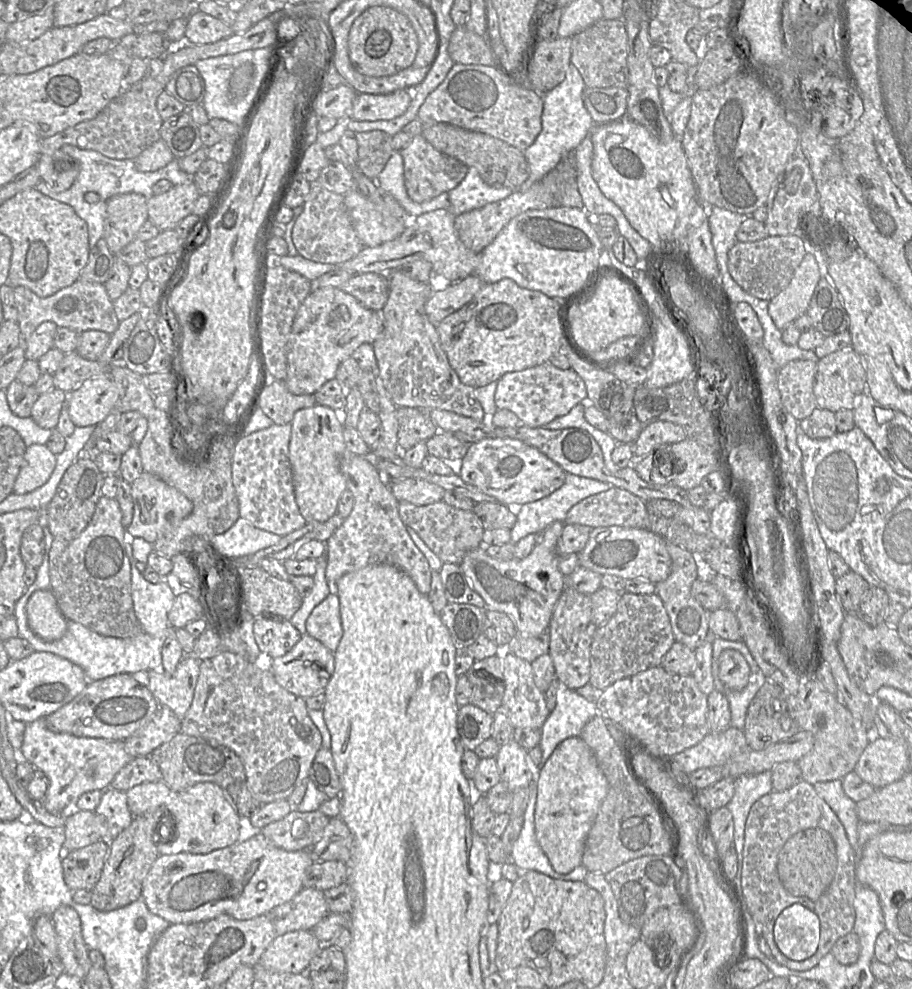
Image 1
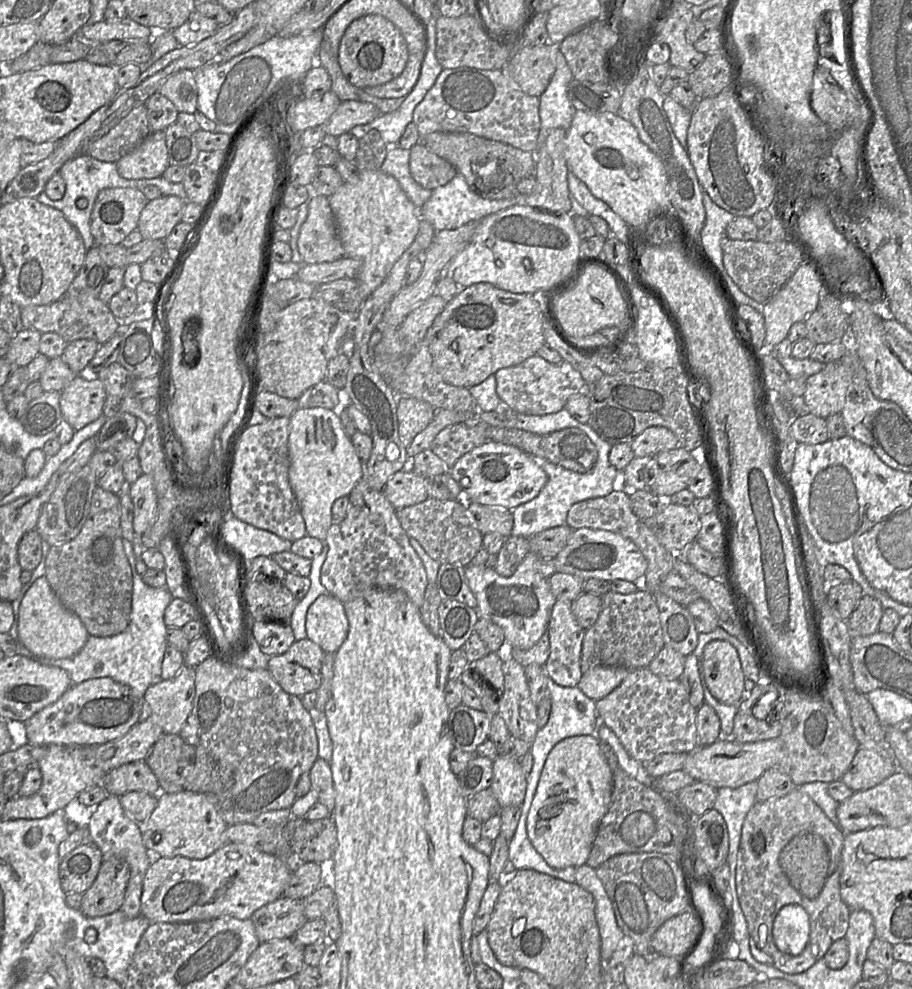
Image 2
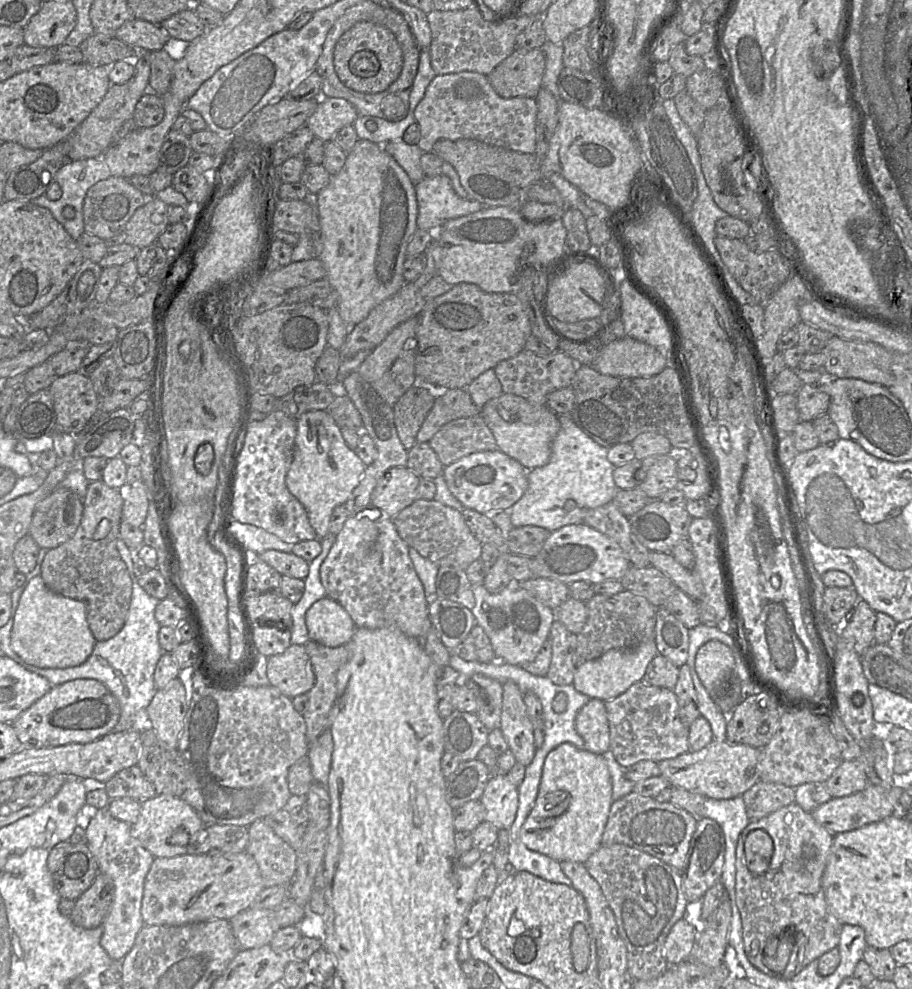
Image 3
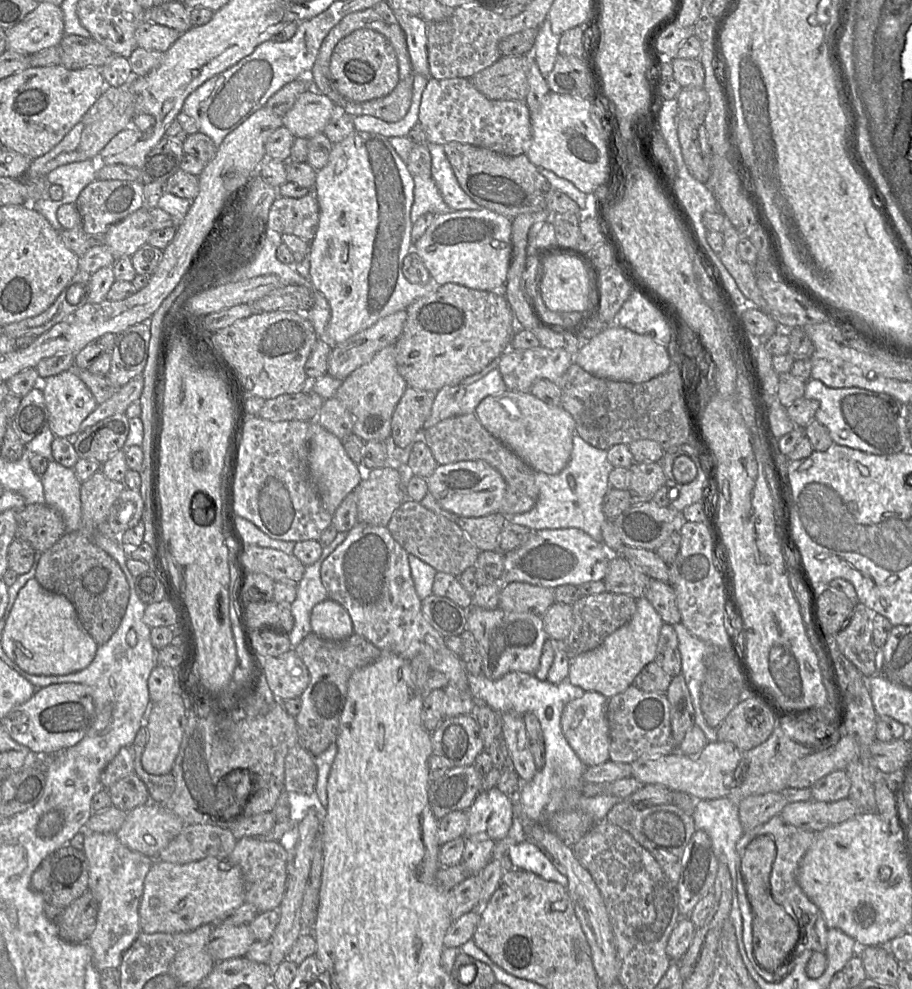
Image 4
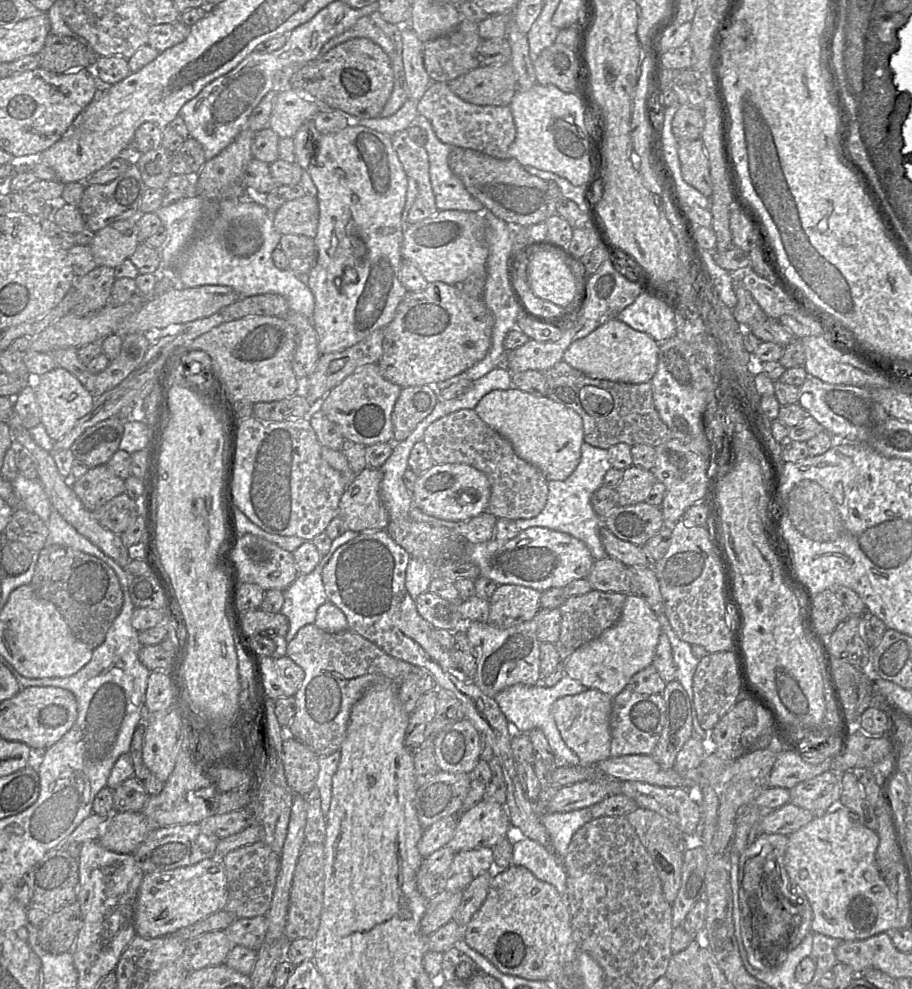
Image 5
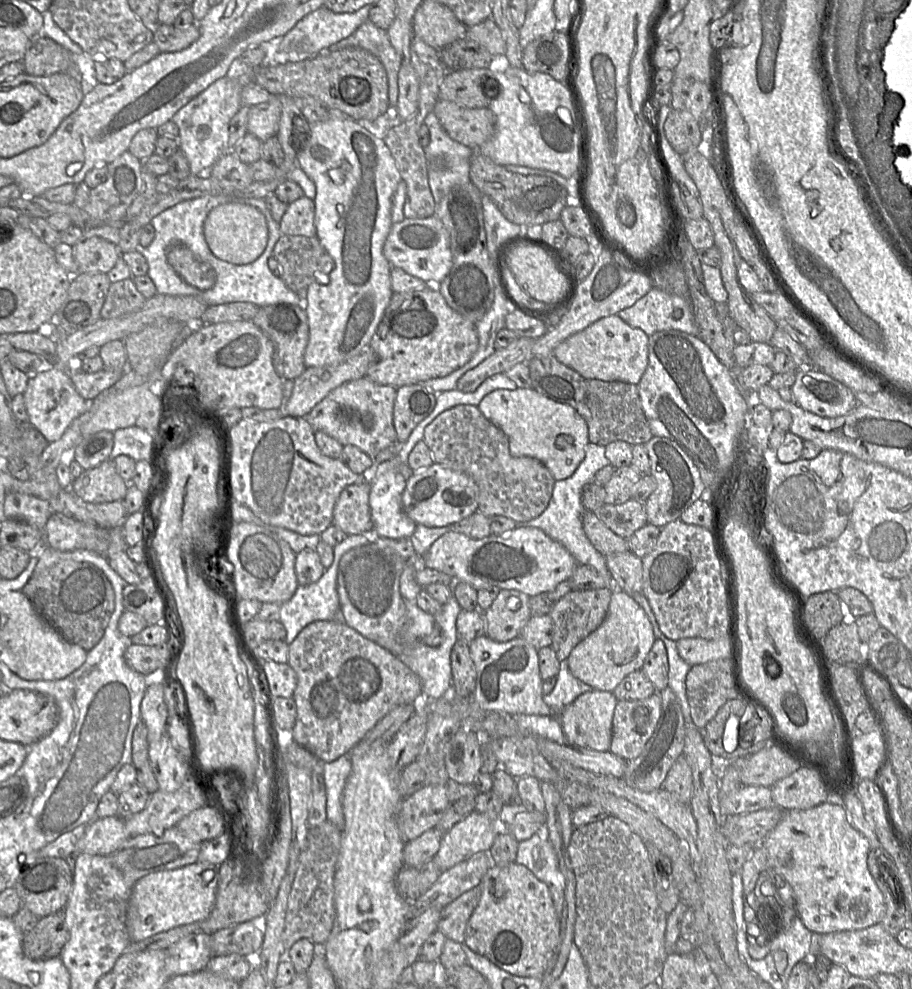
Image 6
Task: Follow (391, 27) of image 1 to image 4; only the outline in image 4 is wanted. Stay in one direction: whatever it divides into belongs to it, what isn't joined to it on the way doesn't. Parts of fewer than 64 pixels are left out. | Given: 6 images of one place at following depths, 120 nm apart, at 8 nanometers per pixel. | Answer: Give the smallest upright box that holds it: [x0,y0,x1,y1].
[329,29,399,103]

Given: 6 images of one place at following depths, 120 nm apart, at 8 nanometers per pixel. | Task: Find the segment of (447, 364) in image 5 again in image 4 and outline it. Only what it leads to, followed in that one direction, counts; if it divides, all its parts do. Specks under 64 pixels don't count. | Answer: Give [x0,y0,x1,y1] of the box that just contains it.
[395,283,516,392]

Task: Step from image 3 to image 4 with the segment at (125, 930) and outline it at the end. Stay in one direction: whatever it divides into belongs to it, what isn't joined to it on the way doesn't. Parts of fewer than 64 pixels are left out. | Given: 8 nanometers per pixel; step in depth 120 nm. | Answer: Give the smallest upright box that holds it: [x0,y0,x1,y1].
[83,833,154,972]

